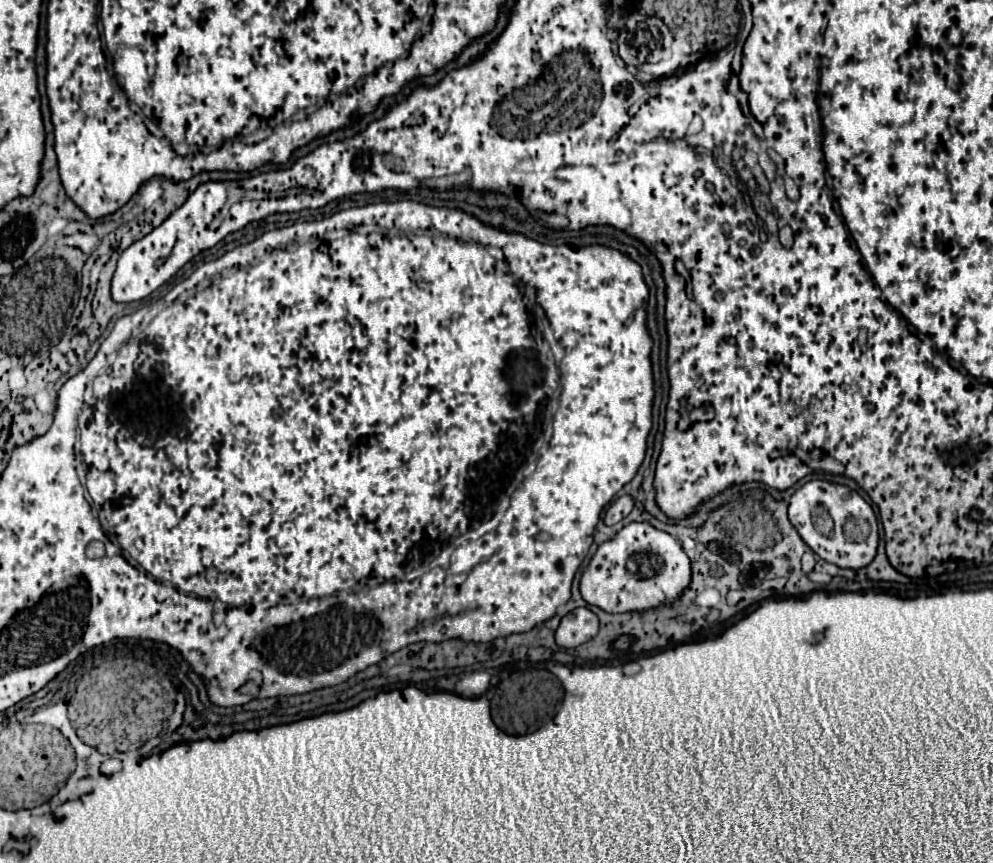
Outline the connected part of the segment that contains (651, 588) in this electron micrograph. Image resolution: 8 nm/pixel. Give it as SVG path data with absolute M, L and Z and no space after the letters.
M629 523L615 537L601 543L595 557L581 577L581 595L589 605L595 605L607 613L627 613L627 611L649 611L661 605L673 605L691 583L691 561L681 549L675 537L665 531L651 527L649 523Z

